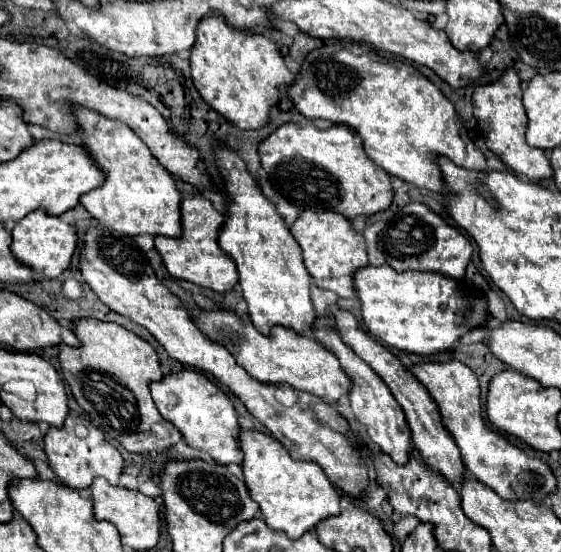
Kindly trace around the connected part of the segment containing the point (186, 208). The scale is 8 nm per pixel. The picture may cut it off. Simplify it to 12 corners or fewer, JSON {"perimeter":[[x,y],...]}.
{"perimeter":[[183,199],[183,235],[155,237],[171,277],[217,293],[239,281],[217,243],[225,217]]}

